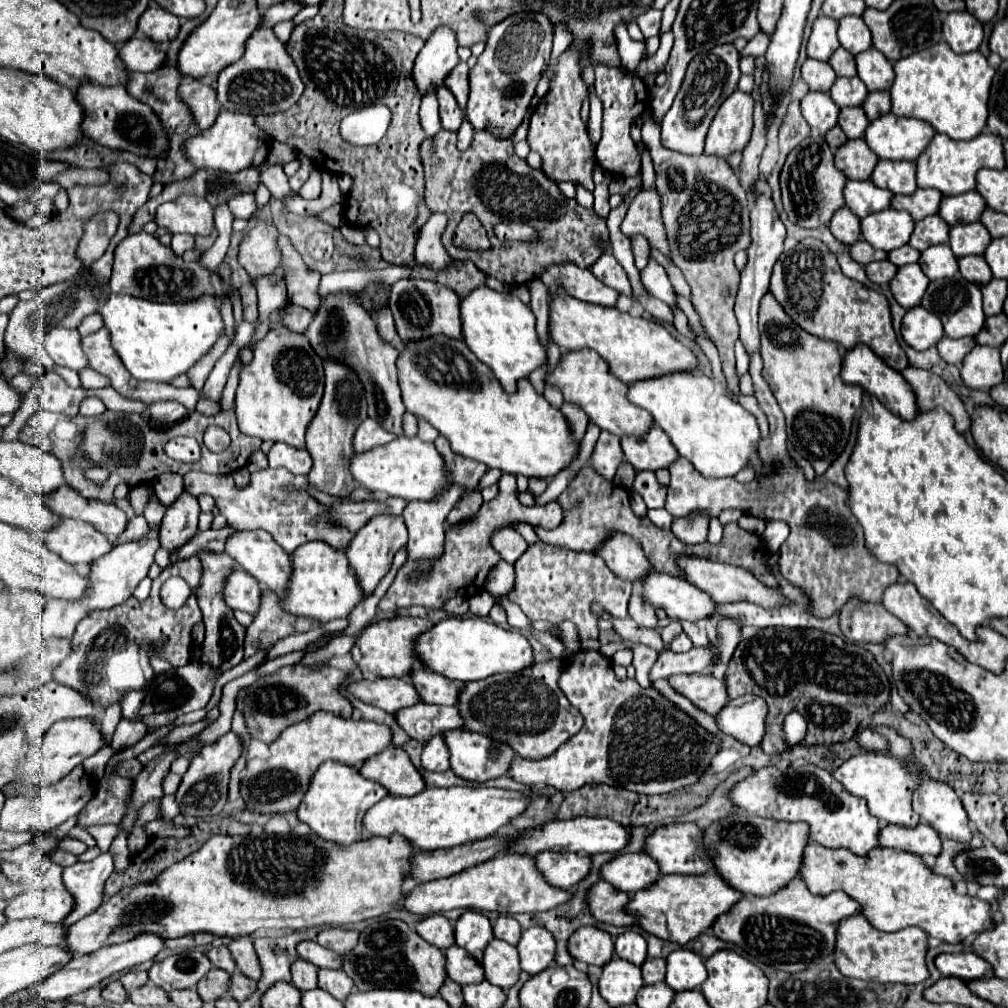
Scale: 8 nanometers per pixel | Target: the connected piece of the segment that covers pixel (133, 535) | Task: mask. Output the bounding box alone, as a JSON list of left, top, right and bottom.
[113,515,149,545]

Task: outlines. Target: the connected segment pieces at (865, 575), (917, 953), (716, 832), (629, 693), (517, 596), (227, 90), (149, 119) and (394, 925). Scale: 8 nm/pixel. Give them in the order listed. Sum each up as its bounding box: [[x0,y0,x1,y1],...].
[[665,355,899,619],[835,915,929,983],[703,815,807,895],[509,651,719,795],[505,541,631,641],[217,29,303,115],[77,83,169,155],[343,919,447,997]]

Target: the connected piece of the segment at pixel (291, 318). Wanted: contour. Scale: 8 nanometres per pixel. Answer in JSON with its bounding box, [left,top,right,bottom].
[283,305,313,331]

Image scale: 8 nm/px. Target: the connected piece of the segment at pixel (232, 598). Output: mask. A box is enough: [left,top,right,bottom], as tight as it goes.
[223,569,259,613]

